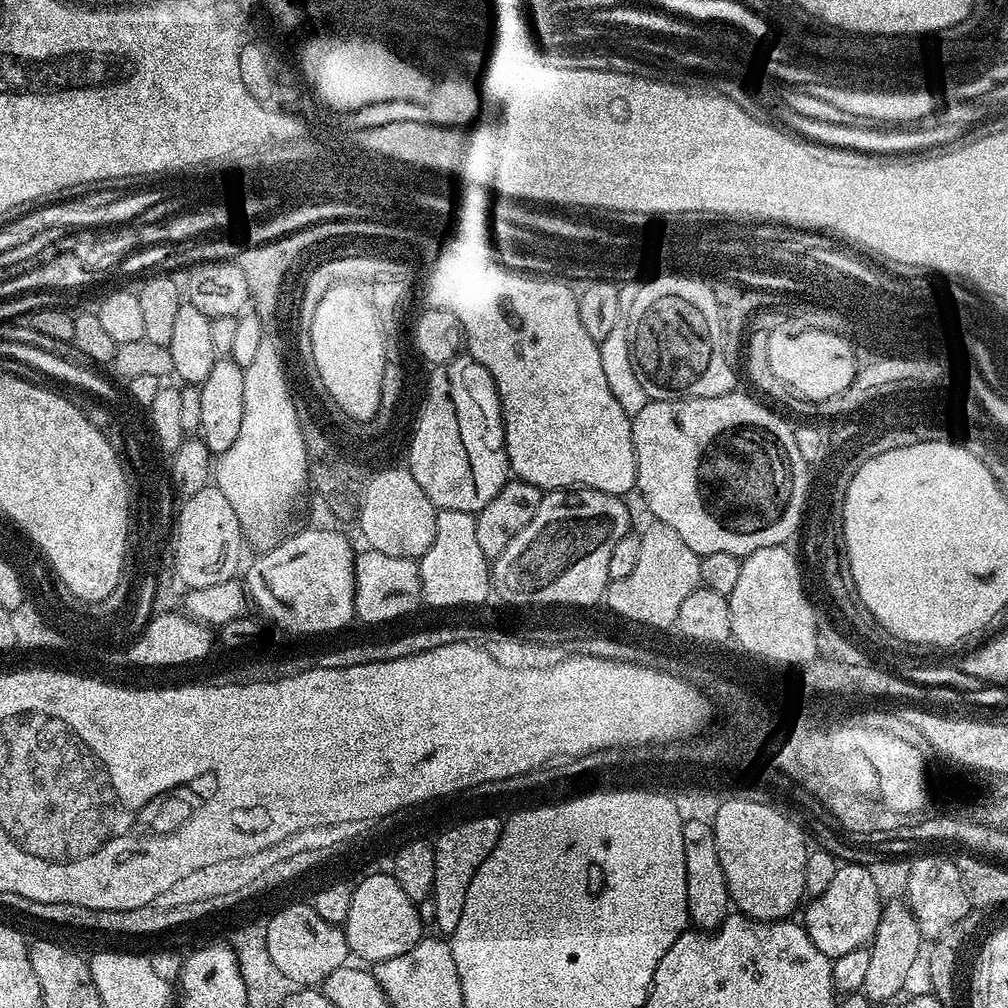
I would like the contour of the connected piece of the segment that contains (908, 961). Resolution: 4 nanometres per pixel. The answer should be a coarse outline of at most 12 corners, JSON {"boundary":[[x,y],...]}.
{"boundary":[[903,899],[880,910],[862,989],[892,1000],[921,959],[920,927]]}

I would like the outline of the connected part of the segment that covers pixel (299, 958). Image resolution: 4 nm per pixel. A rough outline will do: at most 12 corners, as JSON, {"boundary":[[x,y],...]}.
{"boundary":[[311,903],[265,923],[271,961],[293,986],[349,963],[344,929]]}

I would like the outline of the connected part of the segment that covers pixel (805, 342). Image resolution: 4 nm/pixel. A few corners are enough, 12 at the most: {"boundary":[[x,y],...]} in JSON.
{"boundary":[[818,328],[769,338],[770,369],[809,396],[849,378],[853,341]]}

